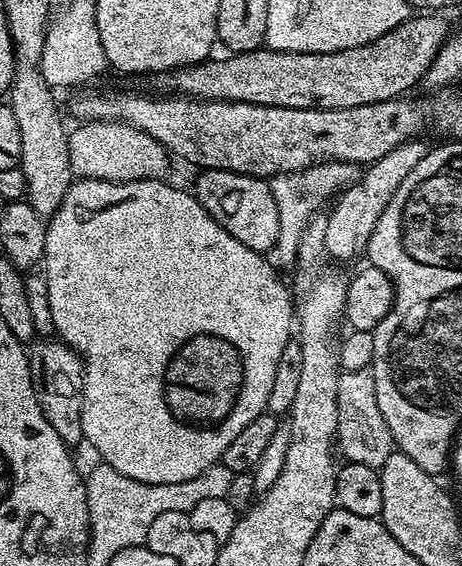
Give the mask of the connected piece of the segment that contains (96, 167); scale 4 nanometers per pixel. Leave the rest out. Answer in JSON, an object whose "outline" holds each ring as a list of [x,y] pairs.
{"outline":[[[84,122],[74,128],[68,133],[67,143],[71,173],[76,179],[136,182],[166,175],[168,152],[153,136],[120,122]]]}

